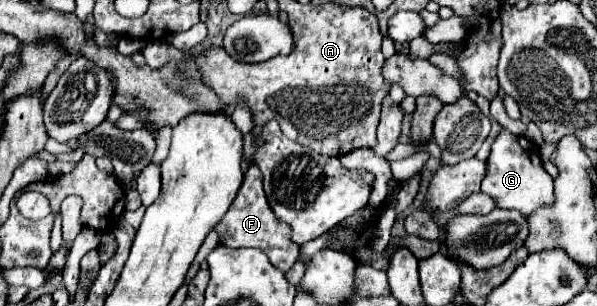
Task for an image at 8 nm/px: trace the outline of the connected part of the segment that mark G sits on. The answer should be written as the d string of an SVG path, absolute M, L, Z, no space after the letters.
M507 129L497 135L491 147L491 155L487 159L487 175L481 183L481 191L491 195L499 209L517 209L525 217L529 217L539 207L551 207L555 203L553 177L543 167L539 147L527 137L513 135Z

